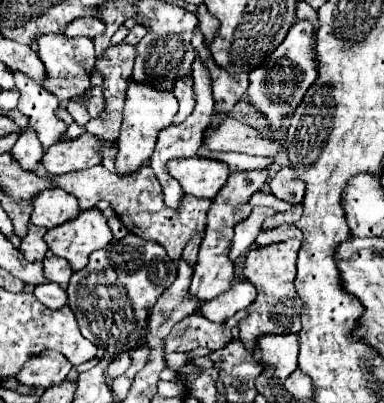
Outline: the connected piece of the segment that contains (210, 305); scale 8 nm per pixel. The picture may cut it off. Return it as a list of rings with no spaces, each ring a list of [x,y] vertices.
[[[237,281],[227,293],[221,293],[219,297],[199,305],[199,313],[209,321],[225,321],[237,311],[247,309],[255,301],[255,297],[257,291],[249,281]]]

